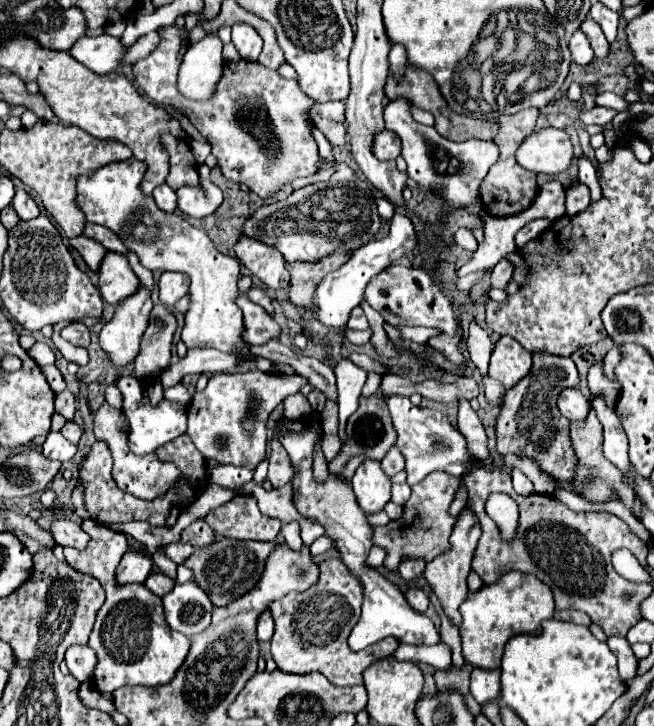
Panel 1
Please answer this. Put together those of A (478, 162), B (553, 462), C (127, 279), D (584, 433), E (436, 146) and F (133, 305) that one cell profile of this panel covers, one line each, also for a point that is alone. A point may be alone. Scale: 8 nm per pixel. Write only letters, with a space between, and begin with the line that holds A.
A E
B
C
D
F

